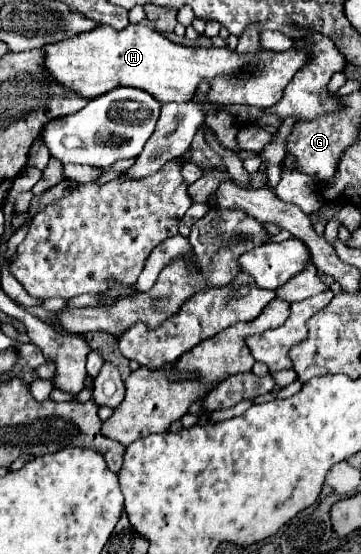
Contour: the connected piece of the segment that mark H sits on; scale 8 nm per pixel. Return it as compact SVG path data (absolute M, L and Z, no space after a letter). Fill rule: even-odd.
M135 23L135 25L127 25L121 31L115 31L109 25L99 25L93 31L69 37L65 41L57 41L57 43L47 43L43 47L43 57L45 57L45 71L49 71L49 75L61 83L61 87L65 87L65 91L77 93L79 97L83 97L85 101L99 97L115 87L137 87L147 91L149 95L153 95L159 103L171 103L171 101L191 101L193 91L197 87L197 83L201 79L209 79L211 81L211 91L209 91L209 101L213 103L245 103L245 105L257 105L257 107L269 107L273 103L277 103L283 95L285 85L291 81L291 77L295 75L295 71L299 71L305 63L307 63L307 53L305 51L265 51L265 55L237 55L231 53L227 49L191 49L191 47L183 47L177 45L173 41L169 41L165 35L157 33L153 27L145 25L145 23ZM245 63L255 63L255 75L249 81L231 81L231 75L237 73L239 67L243 67Z

